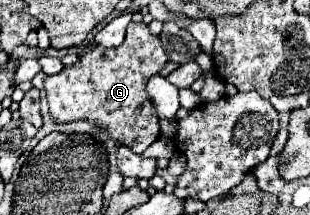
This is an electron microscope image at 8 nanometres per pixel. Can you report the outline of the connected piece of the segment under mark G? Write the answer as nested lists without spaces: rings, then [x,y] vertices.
[[[131,22],[127,28],[127,36],[125,36],[121,46],[117,46],[117,48],[95,46],[93,50],[85,52],[79,58],[79,62],[65,66],[63,72],[45,78],[45,92],[47,92],[51,116],[57,124],[71,124],[71,122],[81,122],[81,120],[95,122],[95,124],[99,124],[99,128],[103,132],[109,134],[111,140],[135,150],[137,154],[141,154],[159,138],[159,120],[153,112],[153,104],[149,102],[149,98],[145,94],[145,82],[153,74],[157,74],[165,62],[167,62],[167,54],[163,50],[159,38],[149,34],[147,24]]]

